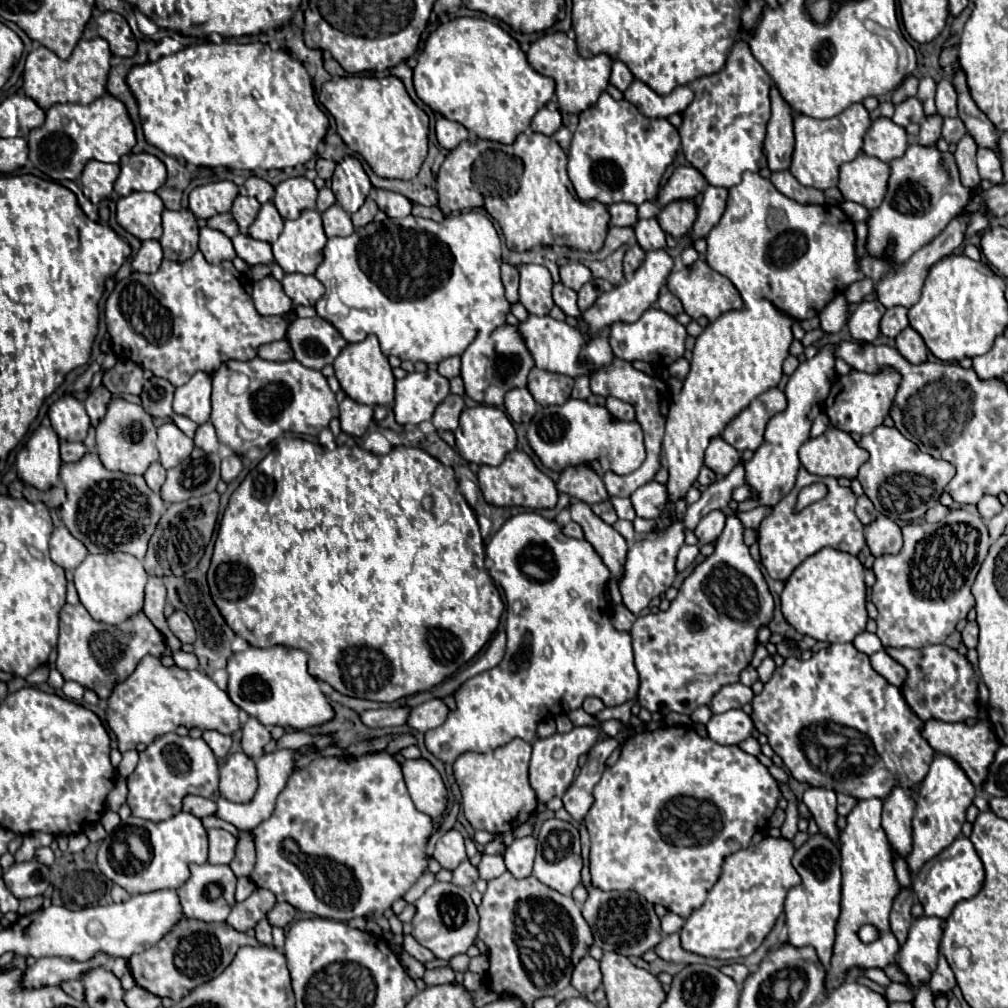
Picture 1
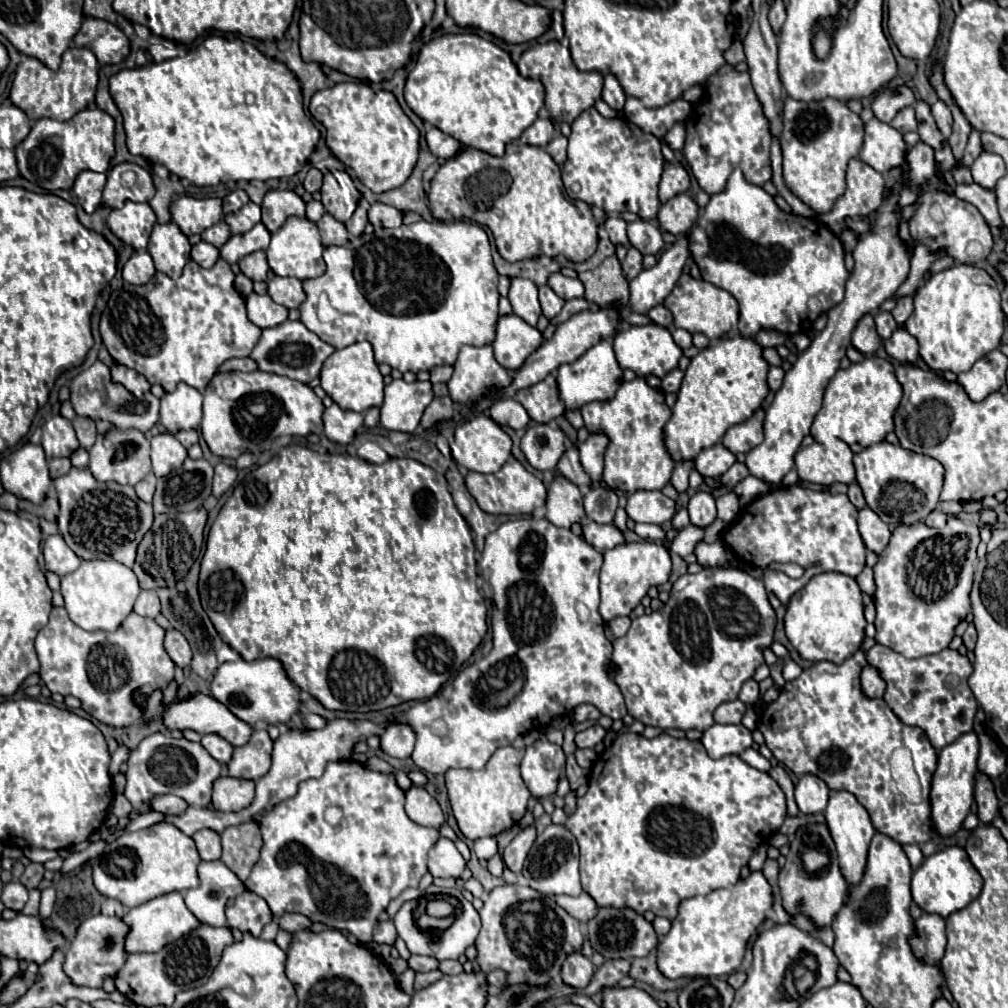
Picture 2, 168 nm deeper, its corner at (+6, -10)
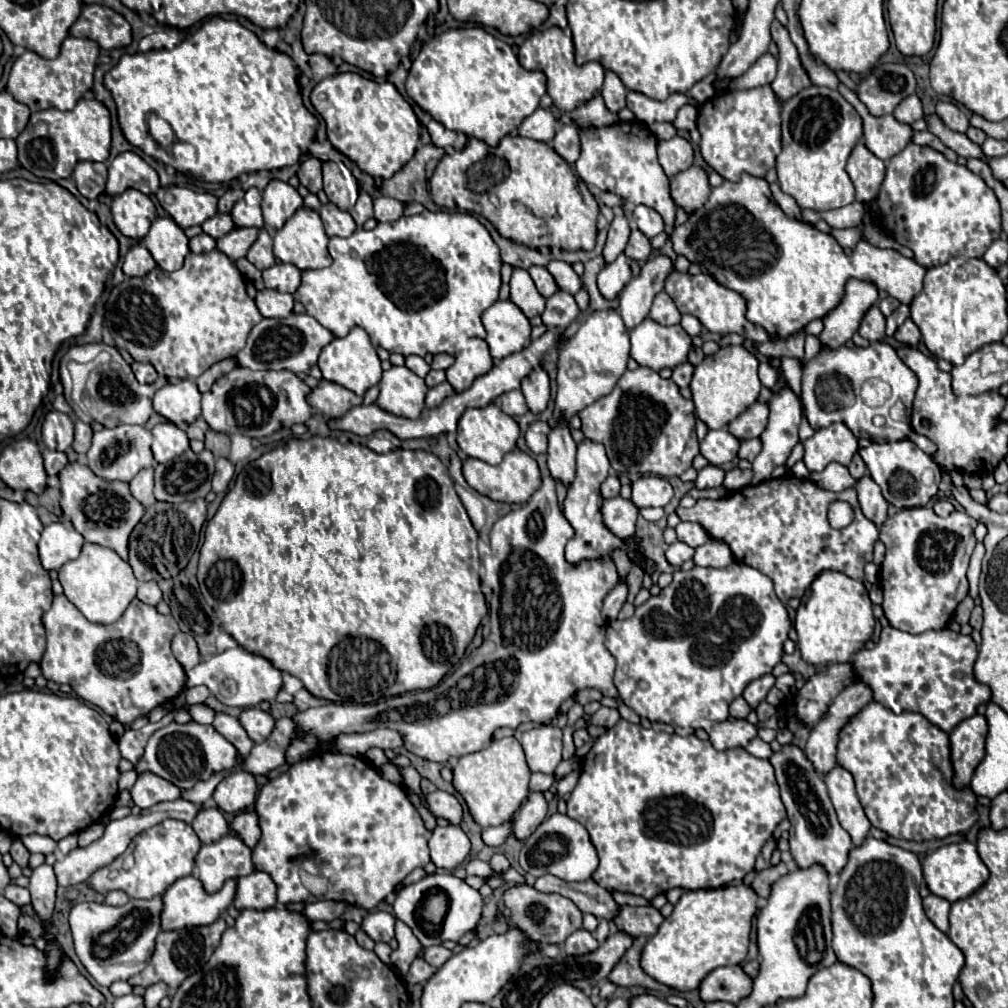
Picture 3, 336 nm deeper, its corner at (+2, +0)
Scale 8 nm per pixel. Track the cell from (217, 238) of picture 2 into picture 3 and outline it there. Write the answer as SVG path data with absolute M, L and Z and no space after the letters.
M217 213L215 217L211 217L209 221L205 221L203 225L203 231L207 233L207 235L211 235L213 239L219 239L219 237L223 237L223 235L227 235L235 225L233 225L233 219L231 219L231 215L229 213Z

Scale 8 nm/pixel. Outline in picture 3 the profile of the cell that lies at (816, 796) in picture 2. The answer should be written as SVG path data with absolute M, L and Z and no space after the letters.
M855 681L849 687L845 687L831 701L825 715L813 727L805 745L805 753L819 773L829 773L829 769L837 765L835 753L841 729L859 713L859 709L863 709L871 701L873 697L869 693L869 687L861 685L861 681Z

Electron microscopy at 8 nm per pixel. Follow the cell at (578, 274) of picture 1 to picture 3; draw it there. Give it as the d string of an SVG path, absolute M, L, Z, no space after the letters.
M551 261L551 263L547 265L547 269L549 269L549 273L553 275L553 279L555 279L555 283L557 283L557 287L559 287L561 291L575 295L575 293L581 289L581 279L579 279L579 275L573 271L573 267L571 267L569 263Z

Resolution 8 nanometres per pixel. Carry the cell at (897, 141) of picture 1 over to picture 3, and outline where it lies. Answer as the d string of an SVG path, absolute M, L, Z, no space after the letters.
M843 83L839 84L838 91L861 115L863 133L865 133L863 135L865 147L871 153L875 153L879 159L887 161L887 159L895 157L897 153L901 153L901 149L905 149L905 145L911 143L913 129L909 125L899 123L893 115L885 115L885 117L869 115L865 105L861 105L861 101L859 101L856 94Z

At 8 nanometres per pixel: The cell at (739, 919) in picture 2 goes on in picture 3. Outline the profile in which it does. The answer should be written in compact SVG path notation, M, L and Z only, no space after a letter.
M743 883L729 889L687 891L641 949L641 969L661 985L677 991L695 991L713 969L743 963L755 913L757 893Z

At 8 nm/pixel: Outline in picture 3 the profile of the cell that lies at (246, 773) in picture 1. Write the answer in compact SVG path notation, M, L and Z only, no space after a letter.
M243 769L229 773L213 793L213 801L217 807L229 815L247 811L253 807L257 795L257 783L255 777Z

